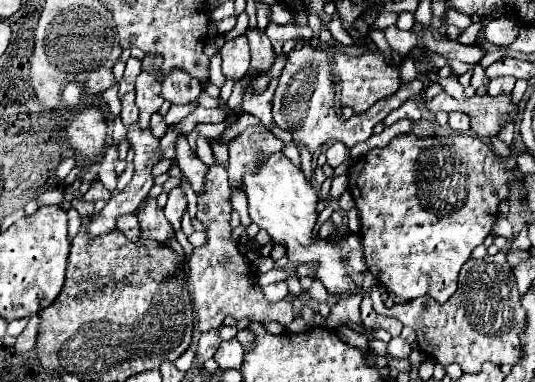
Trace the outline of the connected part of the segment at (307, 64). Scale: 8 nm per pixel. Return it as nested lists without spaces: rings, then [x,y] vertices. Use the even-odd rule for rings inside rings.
[[[303,45],[299,49],[291,49],[287,65],[279,77],[279,85],[275,89],[275,99],[273,99],[273,119],[275,123],[283,125],[297,143],[309,147],[309,151],[315,151],[317,147],[325,145],[329,139],[341,141],[348,148],[352,148],[355,143],[367,141],[373,135],[373,127],[379,121],[383,121],[393,109],[401,107],[411,97],[419,97],[423,91],[425,91],[425,83],[421,79],[415,79],[411,83],[401,85],[393,93],[393,97],[381,99],[377,105],[373,105],[371,111],[355,115],[347,121],[337,115],[335,81],[333,81],[333,69],[331,69],[329,55],[311,45]],[[285,121],[291,121],[291,123],[285,123]]]

